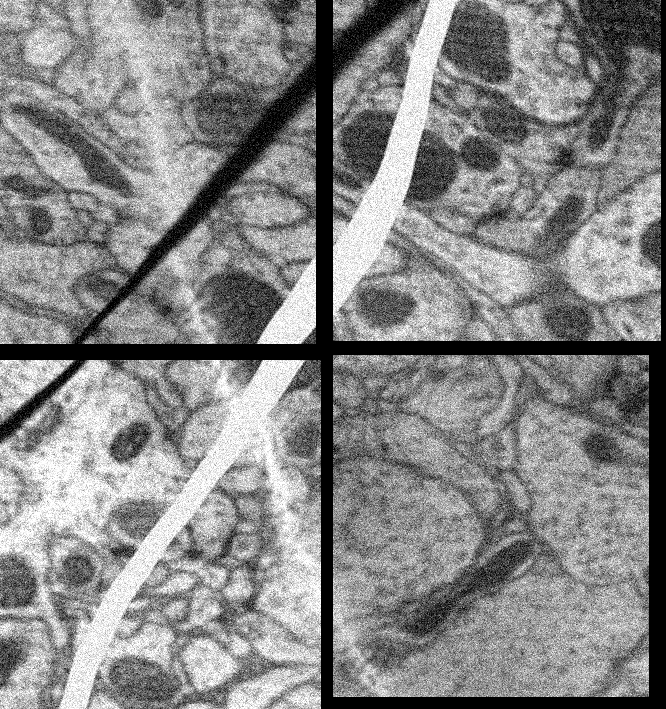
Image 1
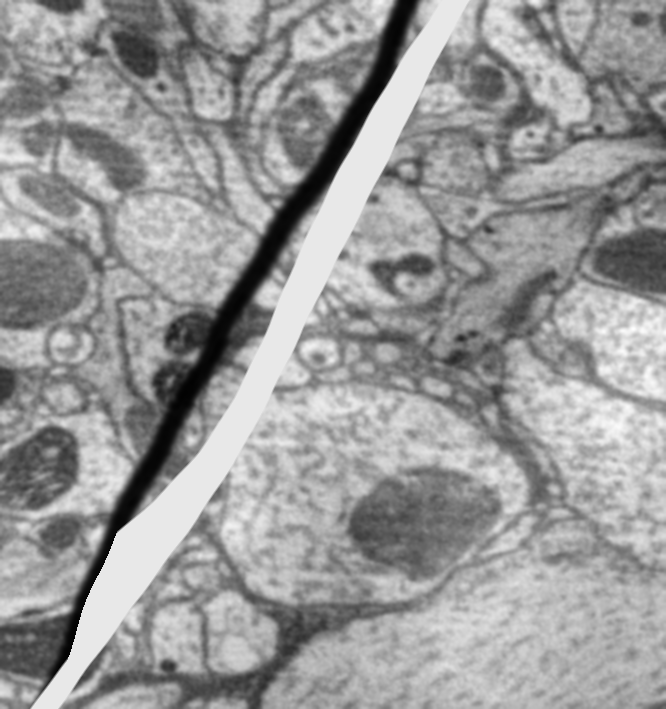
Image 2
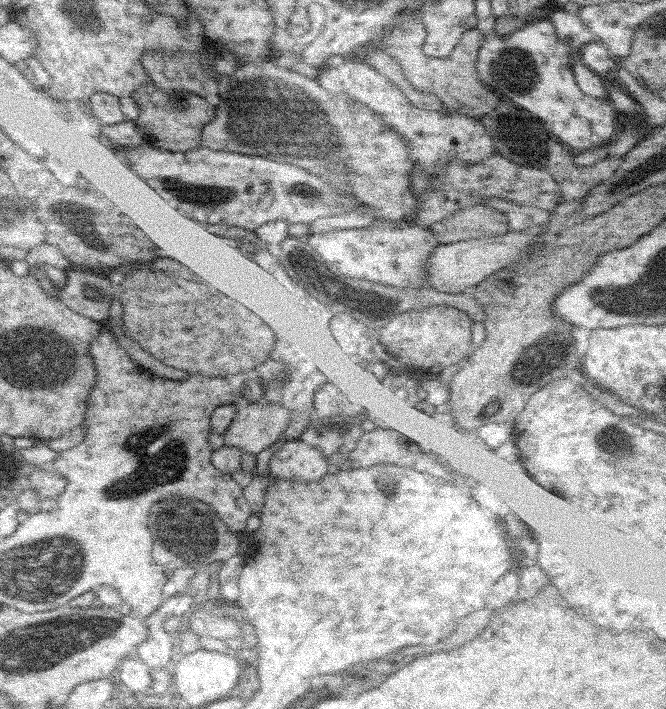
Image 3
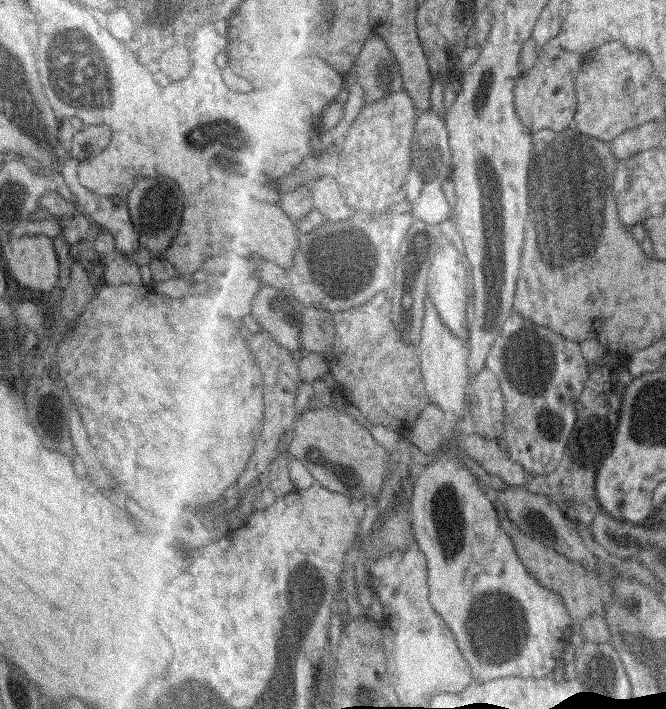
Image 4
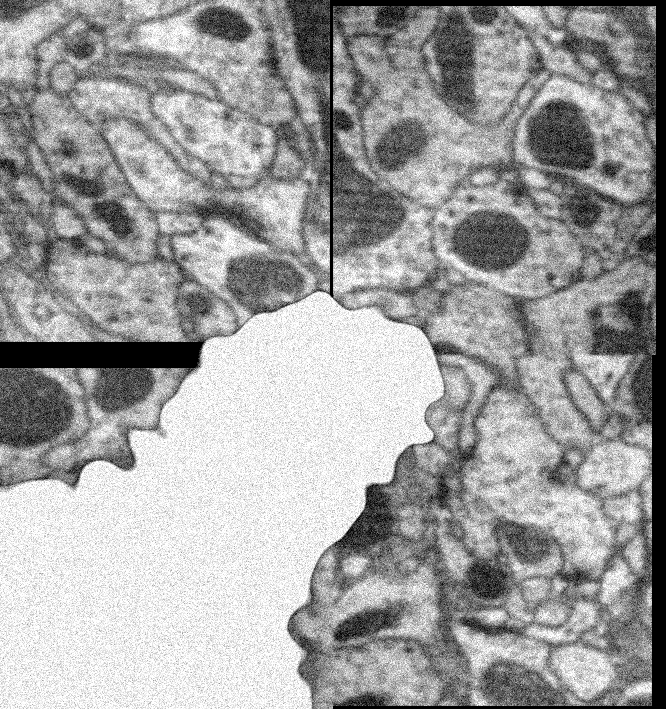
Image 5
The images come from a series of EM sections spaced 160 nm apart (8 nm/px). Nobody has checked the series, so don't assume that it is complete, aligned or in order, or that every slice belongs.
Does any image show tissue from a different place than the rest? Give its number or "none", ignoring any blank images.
none

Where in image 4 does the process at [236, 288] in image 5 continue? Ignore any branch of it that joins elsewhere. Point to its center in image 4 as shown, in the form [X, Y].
[430, 164]

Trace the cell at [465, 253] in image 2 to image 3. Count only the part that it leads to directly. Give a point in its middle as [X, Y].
[373, 304]

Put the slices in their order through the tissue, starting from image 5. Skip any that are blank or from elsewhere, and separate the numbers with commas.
5, 1, 4, 3, 2

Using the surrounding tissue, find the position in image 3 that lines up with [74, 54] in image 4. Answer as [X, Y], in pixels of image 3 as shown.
[13, 584]

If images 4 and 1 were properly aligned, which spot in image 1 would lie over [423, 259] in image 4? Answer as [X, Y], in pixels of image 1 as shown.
[248, 231]

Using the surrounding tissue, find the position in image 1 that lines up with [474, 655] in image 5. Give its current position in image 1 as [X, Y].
[71, 631]

